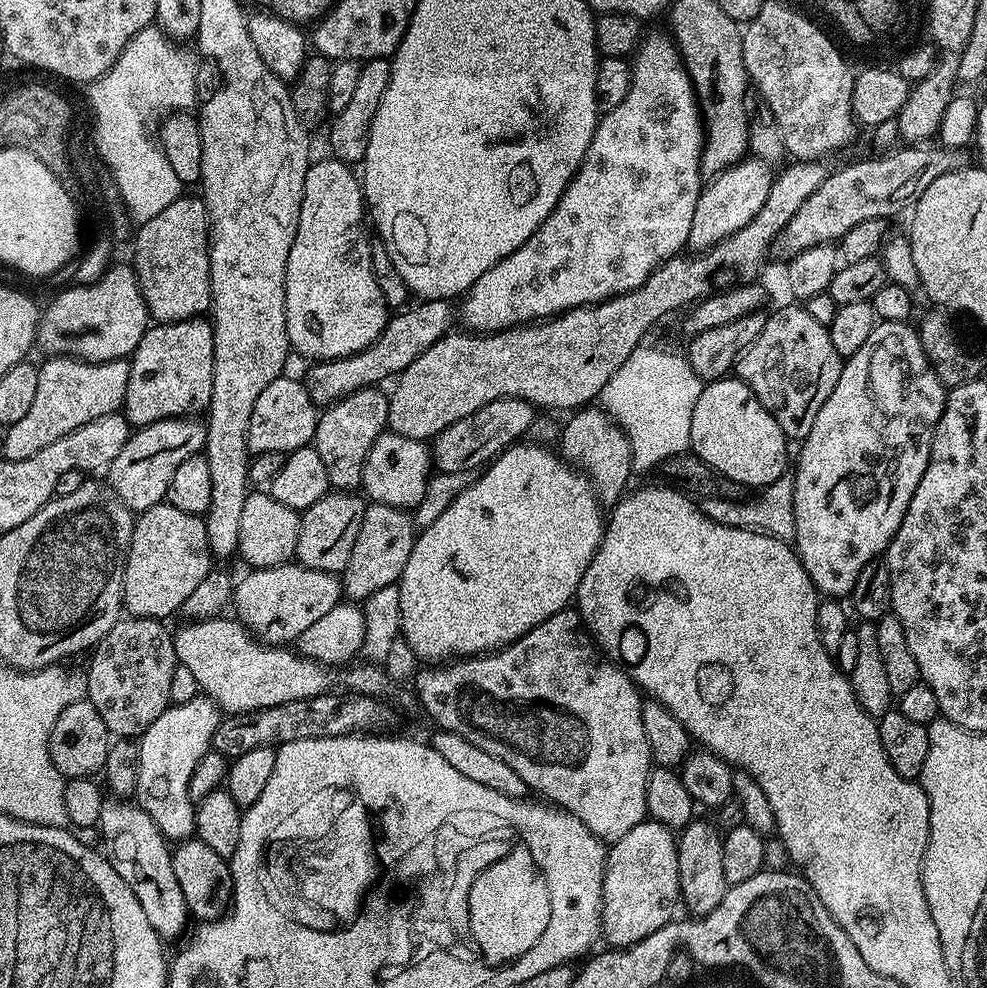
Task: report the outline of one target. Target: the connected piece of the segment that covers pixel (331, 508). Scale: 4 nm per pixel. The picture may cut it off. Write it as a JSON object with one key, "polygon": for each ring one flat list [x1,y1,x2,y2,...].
{"polygon":[[330,490,314,506,303,509,298,530,298,546,295,559,314,570,343,573,350,558,350,550,354,550,354,542,358,538,358,530,362,526,362,514,366,504,344,490]]}

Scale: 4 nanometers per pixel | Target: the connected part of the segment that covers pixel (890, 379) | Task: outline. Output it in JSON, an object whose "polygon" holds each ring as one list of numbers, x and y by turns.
{"polygon":[[877,323,870,338,866,338,866,342,862,342,862,350,858,350,844,360,844,369,840,371,838,382,834,386,834,390,830,390,830,398,826,398,826,402,822,402,822,410,818,410,818,418,814,418,814,426,810,426,810,434,799,445,800,457,797,460,795,457,794,460,794,526,796,527,794,547,817,593,828,598,847,597,852,591,862,566,870,560,877,559,887,549,906,514,906,506,928,465,932,435,936,424,942,418,945,399,945,385,940,383,938,374,930,366,930,362,922,350,919,331,911,323]]}

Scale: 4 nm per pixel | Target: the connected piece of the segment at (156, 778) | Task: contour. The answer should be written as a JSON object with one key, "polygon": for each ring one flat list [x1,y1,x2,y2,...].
{"polygon":[[205,694,188,702,172,704,139,737,140,765,138,766,135,799,140,808,154,818,154,826,169,841,187,840,196,831,196,804,191,796,192,776,202,756,211,749,214,730,218,730,222,710]]}

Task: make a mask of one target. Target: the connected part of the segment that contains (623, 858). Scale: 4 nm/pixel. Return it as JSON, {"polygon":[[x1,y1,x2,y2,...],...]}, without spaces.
{"polygon":[[645,818,607,849,600,927,603,939,608,939,613,949,629,948,634,942,642,942,646,934,662,930,662,926,674,919,675,912,672,911,676,904,678,908,680,900,676,841,673,829,657,820]]}

